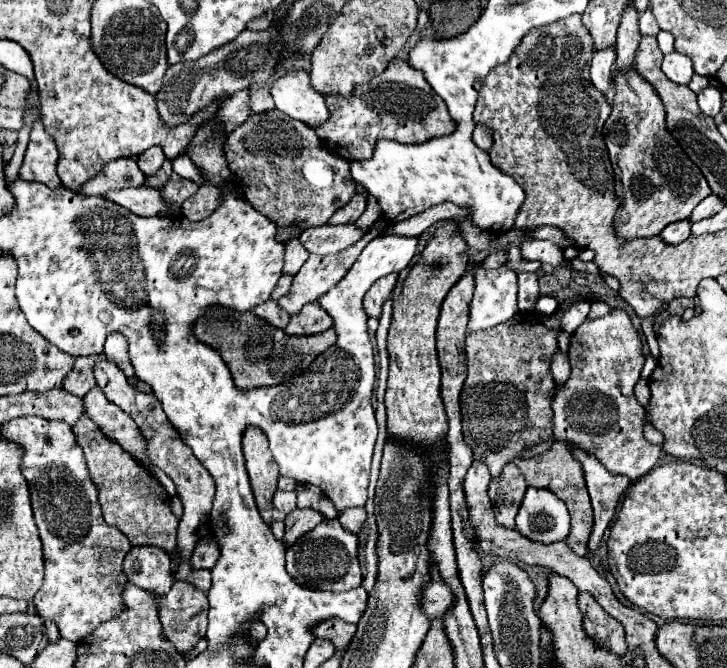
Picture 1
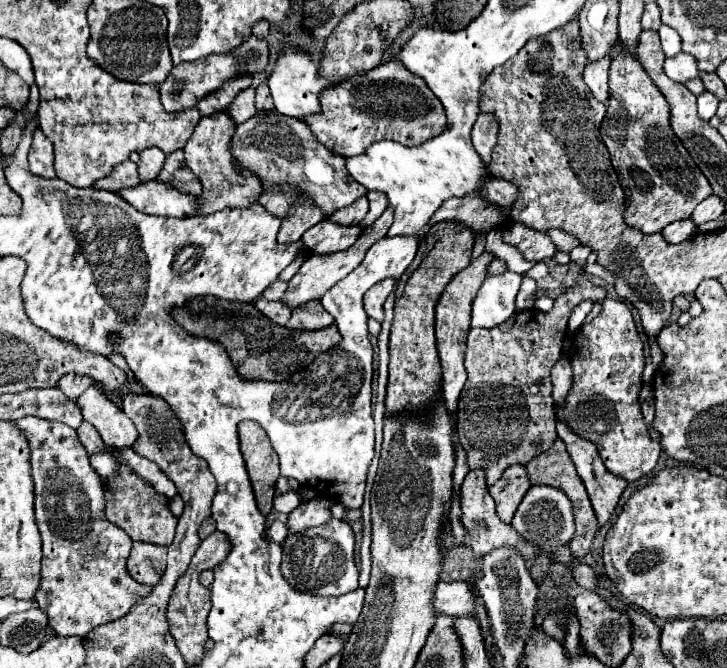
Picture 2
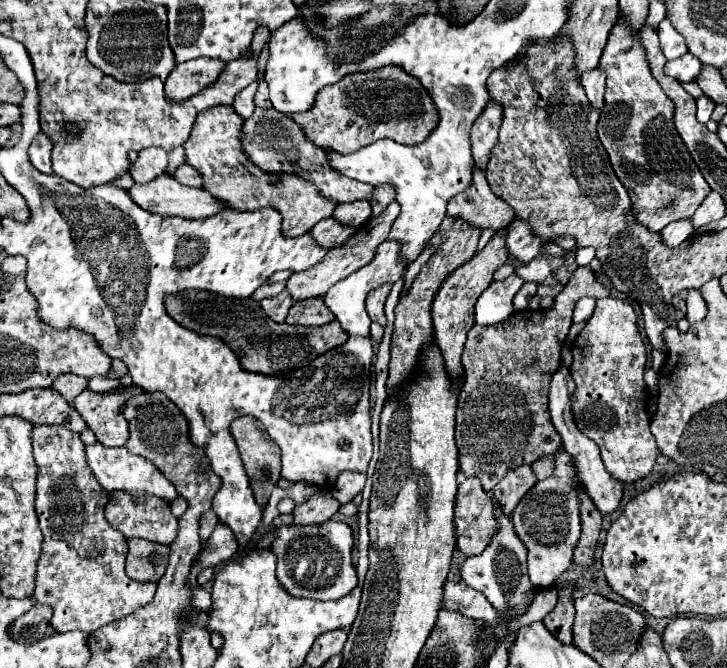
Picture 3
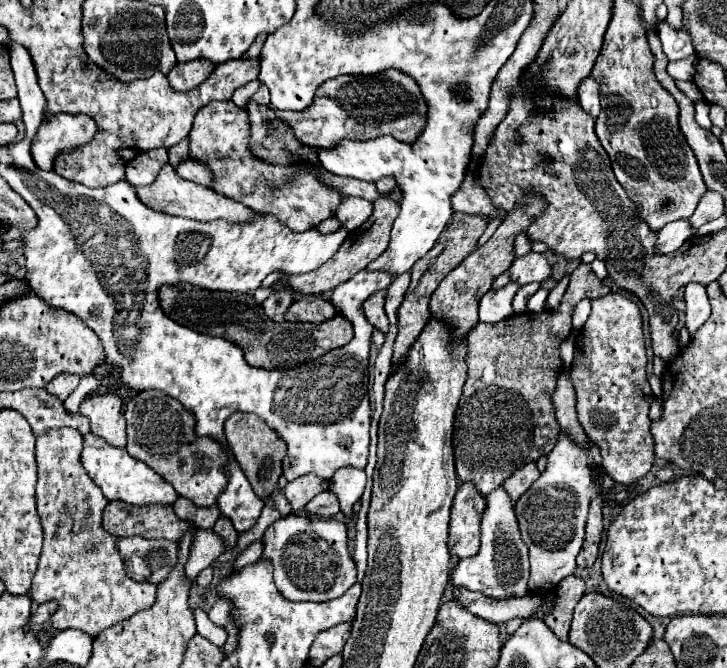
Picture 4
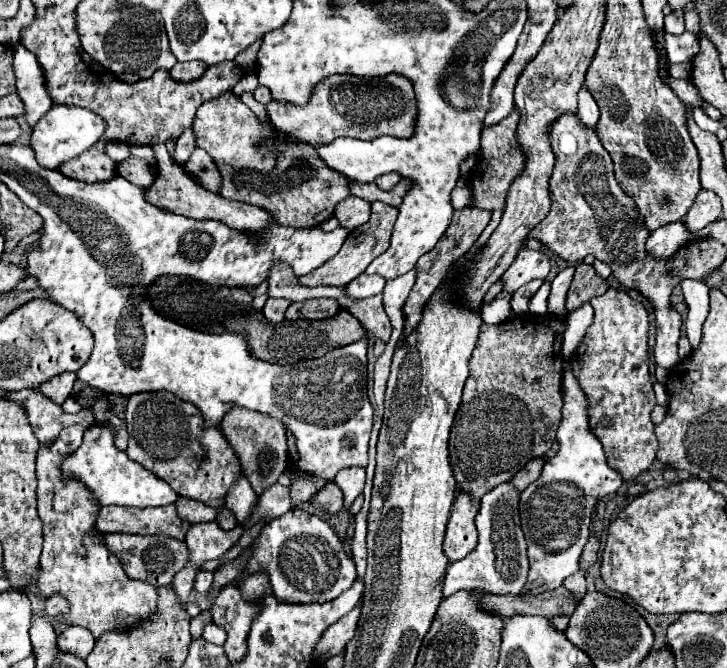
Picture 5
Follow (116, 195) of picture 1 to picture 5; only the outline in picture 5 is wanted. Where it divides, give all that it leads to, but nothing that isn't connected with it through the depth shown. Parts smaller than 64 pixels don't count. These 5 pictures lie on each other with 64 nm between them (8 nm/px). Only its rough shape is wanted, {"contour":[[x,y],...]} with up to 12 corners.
{"contour":[[156,144],[160,176],[146,196],[154,206],[212,218],[236,230],[274,224],[268,212],[224,200]]}

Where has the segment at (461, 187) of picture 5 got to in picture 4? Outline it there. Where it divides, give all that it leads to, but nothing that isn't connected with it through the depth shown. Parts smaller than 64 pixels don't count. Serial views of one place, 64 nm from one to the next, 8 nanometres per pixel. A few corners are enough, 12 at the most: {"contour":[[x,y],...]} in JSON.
{"contour":[[476,174],[452,196],[454,212],[506,216],[490,204]]}

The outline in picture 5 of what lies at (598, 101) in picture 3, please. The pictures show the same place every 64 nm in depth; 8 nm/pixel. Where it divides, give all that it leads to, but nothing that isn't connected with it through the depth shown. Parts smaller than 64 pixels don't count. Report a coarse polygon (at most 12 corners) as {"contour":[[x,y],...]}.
{"contour":[[586,88],[578,92],[578,118],[596,130],[600,112]]}

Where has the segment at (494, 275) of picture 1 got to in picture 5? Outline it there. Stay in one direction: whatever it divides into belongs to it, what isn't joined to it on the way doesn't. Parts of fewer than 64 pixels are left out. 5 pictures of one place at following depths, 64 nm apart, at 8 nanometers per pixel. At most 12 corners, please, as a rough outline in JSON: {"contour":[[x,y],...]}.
{"contour":[[510,294],[482,304],[482,320],[500,324],[510,312]]}

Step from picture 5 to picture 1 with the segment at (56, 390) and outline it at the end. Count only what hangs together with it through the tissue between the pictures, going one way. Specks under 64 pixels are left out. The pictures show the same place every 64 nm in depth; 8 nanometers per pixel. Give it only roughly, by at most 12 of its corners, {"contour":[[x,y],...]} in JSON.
{"contour":[[104,356],[78,358],[62,388],[84,396],[96,386],[92,364]]}

